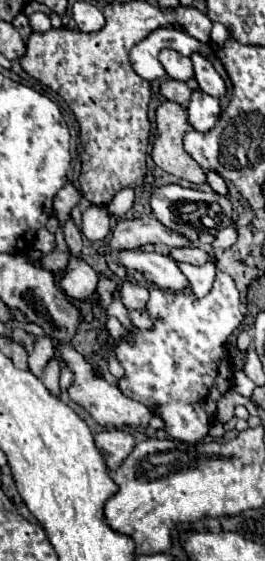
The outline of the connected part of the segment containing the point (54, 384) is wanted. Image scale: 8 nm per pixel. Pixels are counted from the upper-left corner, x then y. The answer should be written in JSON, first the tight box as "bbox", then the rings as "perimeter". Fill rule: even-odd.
{"bbox":[41,360,61,396],"perimeter":[[[51,360],[47,366],[45,366],[45,370],[43,370],[43,376],[41,376],[41,382],[45,384],[45,388],[53,394],[53,396],[61,396],[61,390],[59,390],[59,372],[61,372],[61,368],[59,368],[59,364],[57,364],[57,360]]]}

